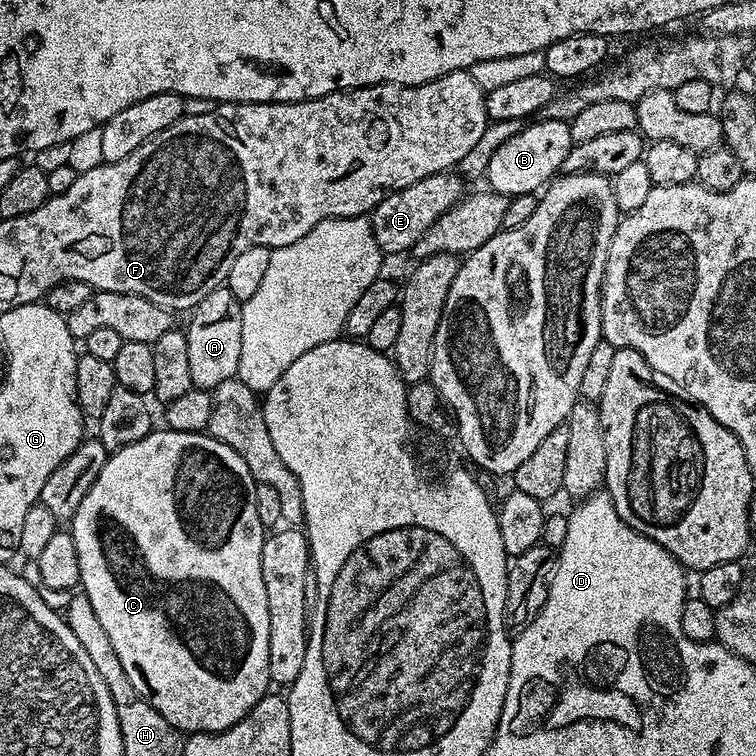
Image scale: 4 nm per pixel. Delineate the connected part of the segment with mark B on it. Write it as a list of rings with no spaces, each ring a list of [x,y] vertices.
[[[540,118],[525,123],[514,138],[502,142],[502,146],[494,150],[494,158],[490,158],[486,173],[487,187],[509,198],[539,193],[560,172],[562,161],[566,154],[570,154],[572,146],[569,121]]]

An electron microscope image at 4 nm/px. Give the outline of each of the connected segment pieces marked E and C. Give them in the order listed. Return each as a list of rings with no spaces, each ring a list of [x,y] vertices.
[[[451,171],[439,172],[414,182],[414,186],[406,186],[402,190],[391,192],[382,202],[378,202],[370,213],[370,219],[374,238],[381,253],[411,253],[413,246],[430,230],[430,226],[459,203],[466,192],[464,187],[465,181],[459,175]]]
[[[153,430],[141,441],[111,453],[93,485],[86,492],[82,504],[70,521],[70,531],[78,552],[79,587],[82,594],[94,606],[130,686],[170,726],[179,728],[181,733],[221,732],[246,718],[258,706],[263,696],[269,695],[268,663],[270,662],[270,610],[266,602],[266,582],[262,582],[262,546],[266,525],[258,518],[256,501],[256,479],[250,474],[250,466],[230,446],[218,442],[207,431],[174,432]]]

